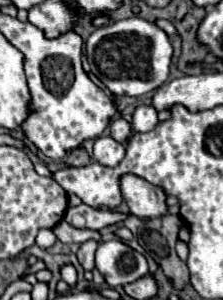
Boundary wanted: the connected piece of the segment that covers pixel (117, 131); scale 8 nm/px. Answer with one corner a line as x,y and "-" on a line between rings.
117,117
117,119
113,119
113,123
111,123
111,137
115,139
115,141
119,141
119,143
125,143
127,139
129,139
129,135
131,135
131,125
129,125
129,121
125,121
123,117

